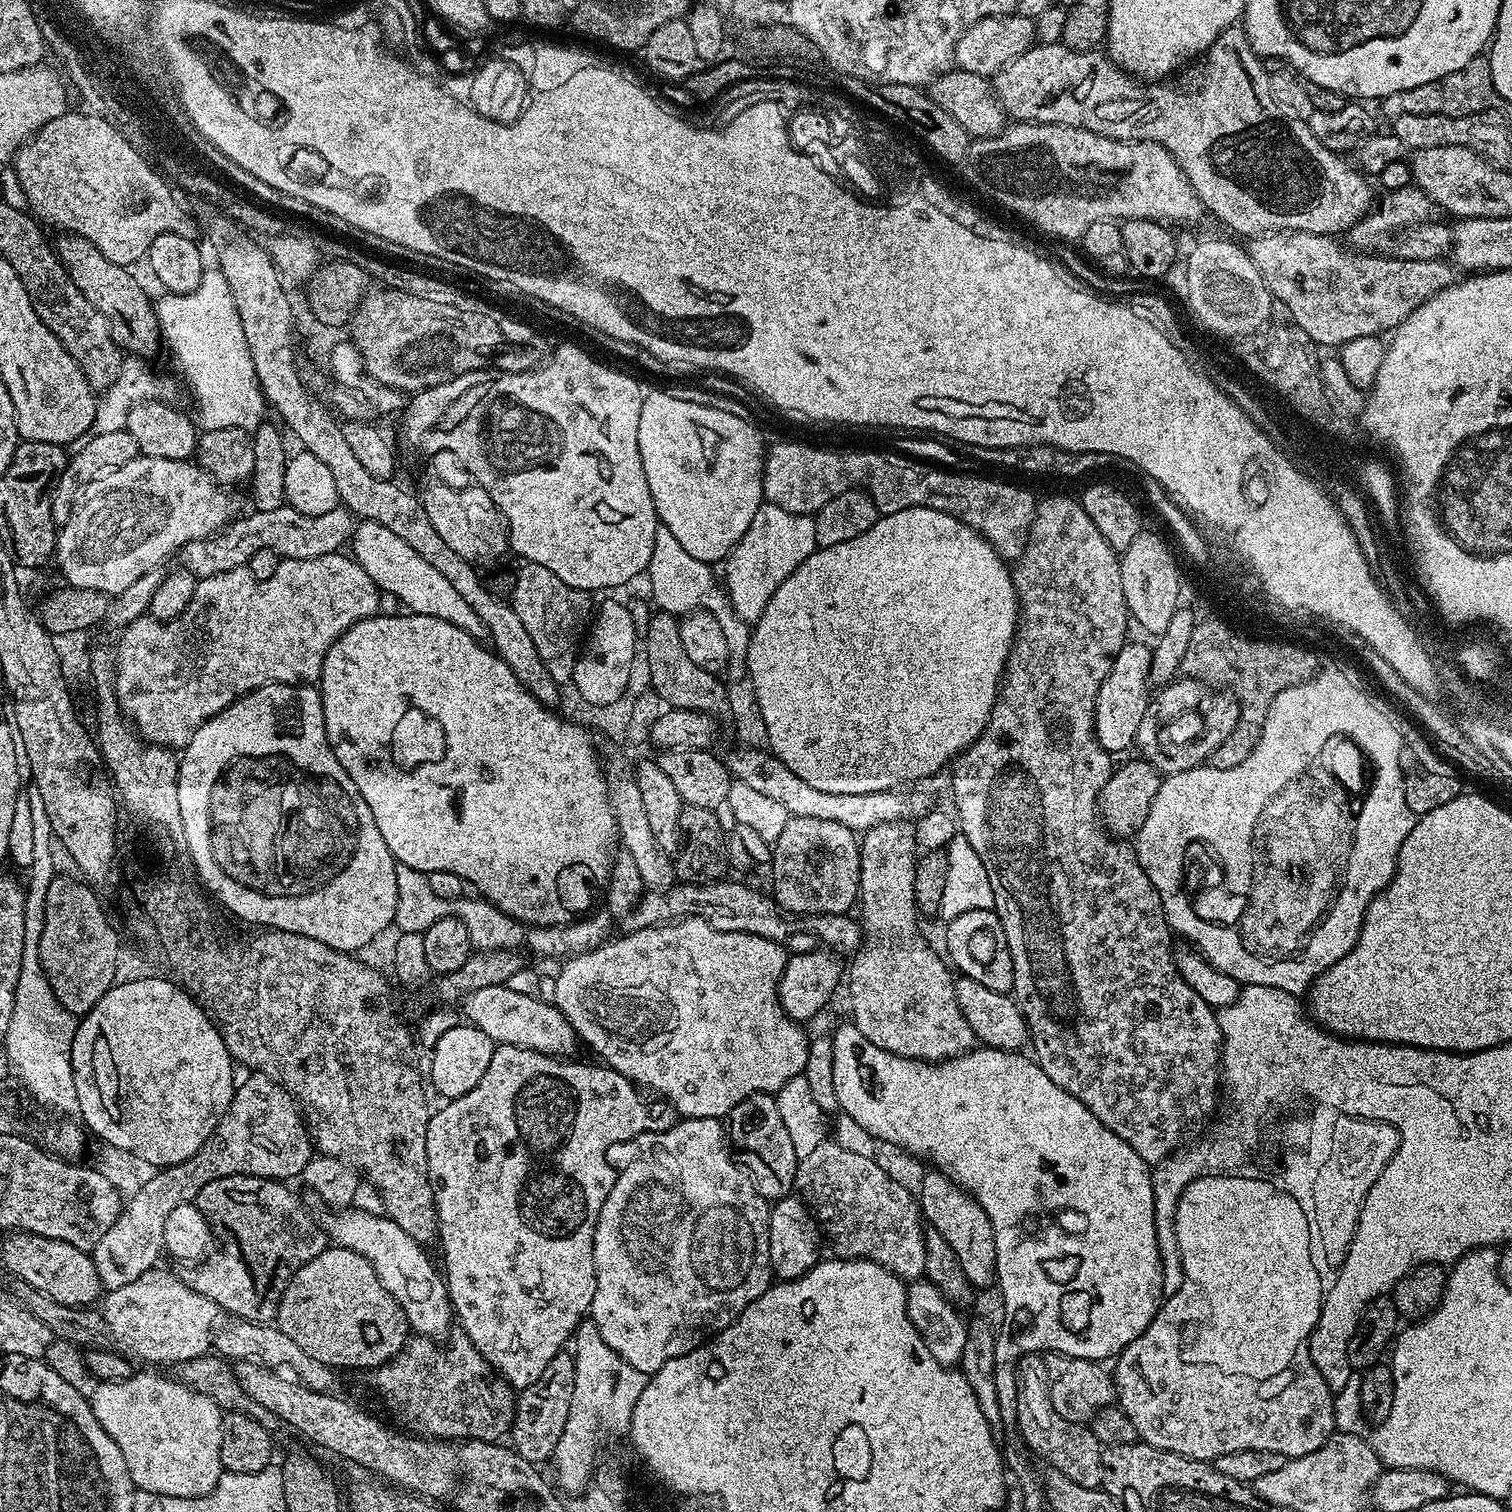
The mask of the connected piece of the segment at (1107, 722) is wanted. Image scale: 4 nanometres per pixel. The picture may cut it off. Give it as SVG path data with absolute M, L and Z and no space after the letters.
M1125 643L1124 649L1114 658L1110 674L1102 682L1096 699L1096 737L1110 754L1124 752L1133 747L1140 716L1150 701L1149 674L1152 648L1147 644Z

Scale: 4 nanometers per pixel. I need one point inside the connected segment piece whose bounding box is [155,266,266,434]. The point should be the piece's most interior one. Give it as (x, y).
(201, 328)

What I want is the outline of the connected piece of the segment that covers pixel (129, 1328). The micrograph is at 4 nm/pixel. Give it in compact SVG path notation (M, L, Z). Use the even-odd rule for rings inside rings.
M160 1271L142 1274L142 1278L134 1278L130 1286L122 1286L115 1289L114 1294L105 1295L102 1311L109 1333L115 1339L117 1336L133 1357L141 1356L149 1360L152 1366L179 1366L187 1360L205 1355L213 1347L218 1309L213 1300L196 1292L181 1277L179 1280L168 1272Z

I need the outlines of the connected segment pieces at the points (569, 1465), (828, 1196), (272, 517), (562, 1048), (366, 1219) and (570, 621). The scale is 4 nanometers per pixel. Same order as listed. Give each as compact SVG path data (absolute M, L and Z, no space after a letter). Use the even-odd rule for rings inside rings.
M590 1318L581 1320L574 1333L574 1355L576 1373L574 1374L574 1398L570 1398L570 1418L566 1418L566 1430L558 1438L554 1453L556 1464L555 1483L568 1492L583 1493L593 1483L598 1457L604 1443L611 1436L629 1435L632 1415L638 1398L646 1383L645 1373L634 1370L610 1348L598 1334L598 1326Z
M829 1138L817 1146L796 1166L795 1191L812 1210L821 1233L832 1243L837 1257L846 1260L873 1260L899 1276L905 1282L919 1280L924 1276L926 1246L924 1245L925 1221L920 1215L917 1197L904 1184L899 1184L886 1169L870 1156L842 1150L835 1139Z
M287 506L250 512L249 516L244 516L241 520L233 519L223 532L192 540L186 547L180 549L178 559L182 567L190 570L190 574L205 580L226 570L245 567L258 550L274 550L274 554L285 560L318 558L331 552L340 552L343 544L345 547L356 533L358 523L357 517L343 506L338 506L330 510L330 514L321 516L302 514Z
M506 984L482 986L478 990L463 997L463 1019L473 1024L482 1034L486 1034L493 1045L509 1044L532 1048L547 1056L557 1058L572 1058L578 1045L575 1029L566 1018L566 1014L556 1009L555 1003L548 1003L540 997L530 994L518 994L510 990Z
M349 1206L343 1210L336 1210L331 1213L332 1217L322 1224L327 1239L333 1245L341 1248L349 1248L358 1254L362 1254L378 1274L378 1278L390 1290L390 1294L402 1306L402 1310L408 1319L408 1327L415 1335L427 1336L429 1338L444 1338L449 1335L454 1324L454 1313L452 1311L452 1299L448 1296L448 1285L442 1275L441 1269L432 1265L432 1260L427 1256L425 1245L419 1244L398 1222L390 1217L374 1212L365 1212L359 1206Z
M527 562L519 566L520 573L512 584L510 595L512 609L518 614L522 626L526 626L526 634L530 634L534 650L538 650L538 658L542 658L546 670L550 670L550 678L561 686L571 685L577 656L582 649L582 637L589 627L594 604L588 601L591 600L589 593L566 586L554 570Z

